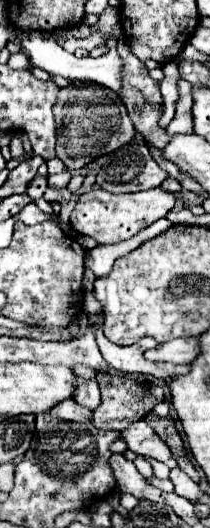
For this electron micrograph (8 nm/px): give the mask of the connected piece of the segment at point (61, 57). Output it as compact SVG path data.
M31 30L31 32L25 32L21 44L19 44L21 52L29 58L29 62L35 66L35 68L41 68L45 70L47 74L51 76L61 76L61 78L67 78L67 80L81 80L81 82L95 82L95 84L101 84L105 88L111 88L111 90L119 90L121 88L121 60L117 56L117 44L113 48L109 48L109 52L105 56L99 56L99 58L77 58L75 54L69 54L67 50L63 50L51 34L45 34L45 32L37 32L37 30Z

